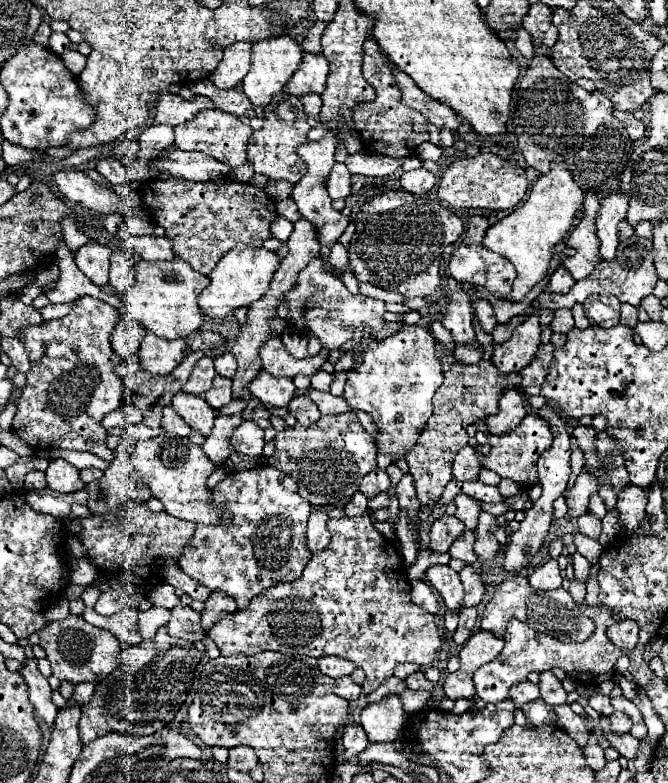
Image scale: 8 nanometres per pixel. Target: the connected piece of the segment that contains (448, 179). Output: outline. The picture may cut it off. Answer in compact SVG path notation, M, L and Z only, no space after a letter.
M478 154L474 158L456 160L444 170L438 182L436 198L454 210L464 210L464 208L506 210L514 208L522 200L526 188L528 180L520 166L506 162L496 154Z

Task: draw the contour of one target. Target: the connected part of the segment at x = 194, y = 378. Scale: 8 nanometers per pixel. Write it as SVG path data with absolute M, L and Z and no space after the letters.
M202 358L196 362L188 382L184 384L184 392L190 392L190 394L198 394L198 396L204 396L204 392L210 388L212 380L218 376L216 368L214 368L214 360L212 358Z

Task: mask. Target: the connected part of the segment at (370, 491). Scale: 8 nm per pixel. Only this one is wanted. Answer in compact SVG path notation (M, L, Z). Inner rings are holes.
M378 468L368 472L360 484L360 492L364 492L366 498L374 498L376 494L386 492L388 488L390 488L390 478L388 478L386 470L378 470Z

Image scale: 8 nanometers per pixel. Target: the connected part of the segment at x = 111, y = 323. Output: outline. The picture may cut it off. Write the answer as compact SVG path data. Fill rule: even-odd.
M80 296L76 302L74 302L74 308L70 310L68 316L60 318L60 320L50 320L50 322L42 322L40 326L38 324L30 324L28 328L20 328L20 340L28 352L28 358L30 358L30 372L26 374L26 388L22 392L22 398L16 402L16 414L14 414L14 420L12 420L12 430L30 446L34 446L34 450L52 450L52 448L68 448L68 450L78 450L78 452L90 452L90 454L96 454L108 462L114 460L114 452L106 446L106 430L102 426L102 418L108 414L108 412L114 412L120 408L122 404L122 396L124 396L124 384L122 384L122 378L116 374L116 362L124 362L120 360L120 356L116 356L116 352L112 352L112 344L110 344L110 334L112 334L112 328L116 328L116 324L120 322L120 312L116 312L116 308L112 308L110 304L98 300L98 298L90 298L90 296Z

